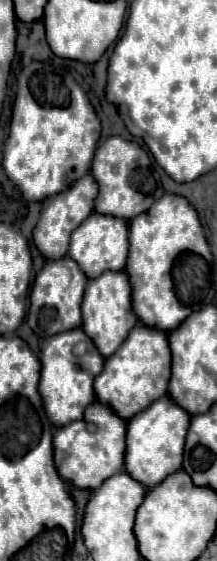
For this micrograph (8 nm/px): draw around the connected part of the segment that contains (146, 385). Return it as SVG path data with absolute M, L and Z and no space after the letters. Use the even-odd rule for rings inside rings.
M136 325L128 341L110 355L104 363L102 373L94 381L96 397L100 403L108 403L122 419L132 419L136 413L144 411L152 401L166 395L170 381L170 347L166 331L148 325Z

